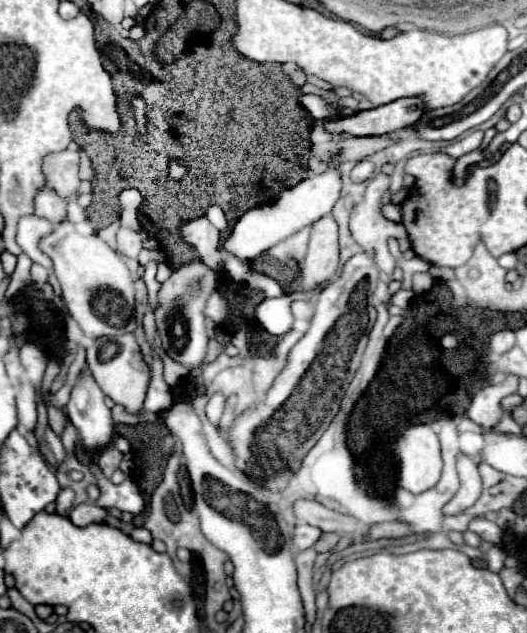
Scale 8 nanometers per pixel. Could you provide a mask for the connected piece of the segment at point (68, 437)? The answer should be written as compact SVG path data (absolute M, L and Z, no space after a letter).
M71 423L65 427L65 433L63 433L61 441L63 441L63 447L65 447L67 455L73 455L75 453L75 443L77 443L77 431Z

